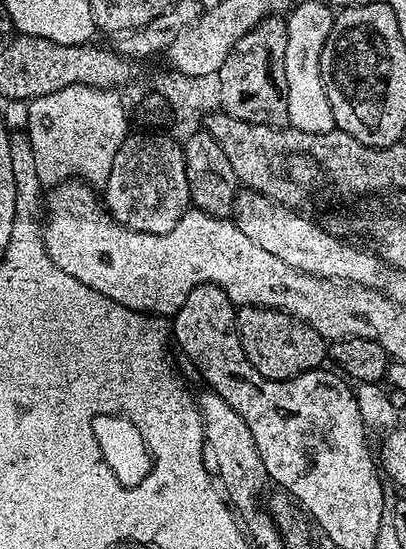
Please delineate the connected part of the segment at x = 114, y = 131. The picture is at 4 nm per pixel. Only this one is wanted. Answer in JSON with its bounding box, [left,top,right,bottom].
[26,85,129,187]

